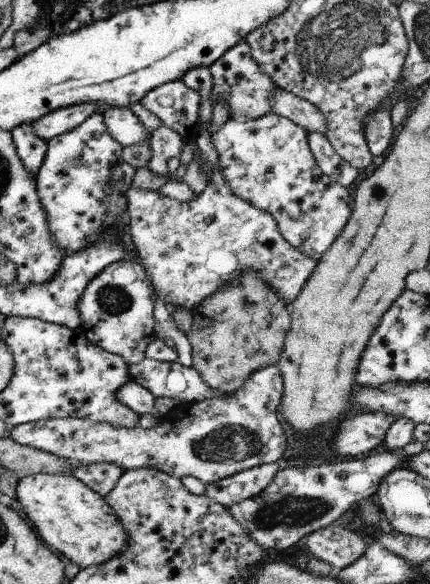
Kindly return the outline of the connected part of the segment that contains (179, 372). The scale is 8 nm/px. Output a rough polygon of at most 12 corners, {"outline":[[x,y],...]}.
{"outline":[[144,358],[129,377],[181,402],[222,398],[193,367]]}

